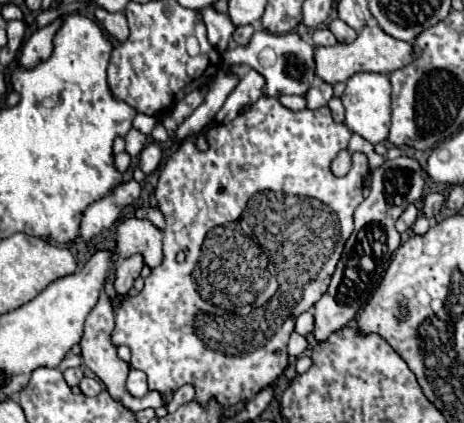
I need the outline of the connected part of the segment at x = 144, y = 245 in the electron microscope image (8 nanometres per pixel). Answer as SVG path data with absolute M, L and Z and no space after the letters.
M123 219L117 225L115 235L115 255L119 259L131 257L133 253L141 253L145 257L145 265L157 267L163 257L163 233L149 221L139 219Z

